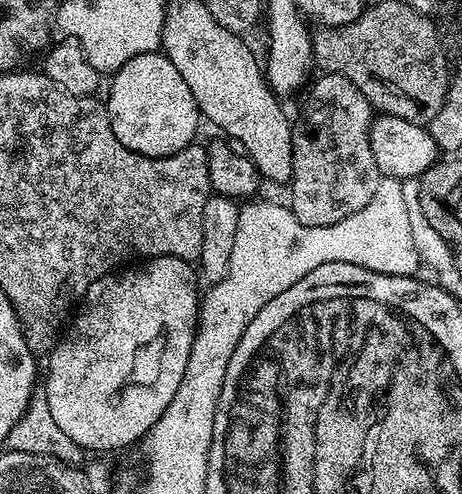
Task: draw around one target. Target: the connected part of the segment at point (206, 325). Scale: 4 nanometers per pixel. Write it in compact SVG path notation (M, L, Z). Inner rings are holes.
M380 178L377 193L365 209L328 227L310 227L297 221L290 206L284 204L282 207L279 203L247 201L240 206L229 273L220 283L206 288L185 377L181 377L181 385L177 385L177 393L173 393L173 401L169 401L169 409L161 413L157 425L145 436L161 439L161 463L209 463L217 401L221 401L233 349L237 349L245 329L249 329L249 321L253 321L273 297L285 293L289 285L297 285L305 273L313 273L317 265L330 263L361 265L373 273L386 275L414 276L418 272L415 270L420 270L403 189L400 180Z

